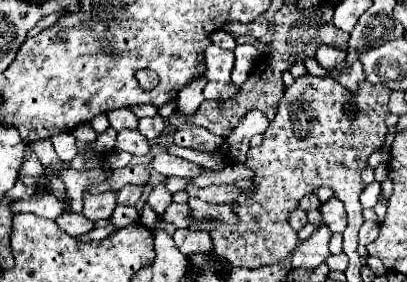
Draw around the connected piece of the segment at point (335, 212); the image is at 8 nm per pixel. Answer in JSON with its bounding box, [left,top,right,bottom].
[318,198,348,232]

